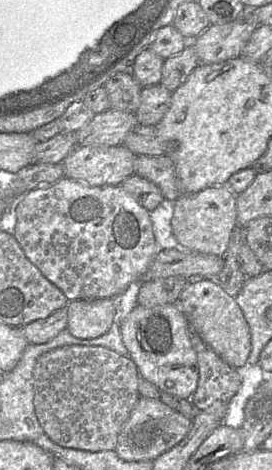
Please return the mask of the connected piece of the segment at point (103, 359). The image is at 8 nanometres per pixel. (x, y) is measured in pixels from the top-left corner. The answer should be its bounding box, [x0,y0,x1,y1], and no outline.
[33,346,140,452]

